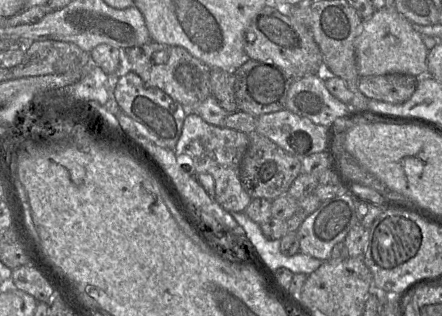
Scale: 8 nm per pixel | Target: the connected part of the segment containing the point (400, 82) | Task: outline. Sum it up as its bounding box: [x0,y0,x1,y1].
[358,74,418,104]

